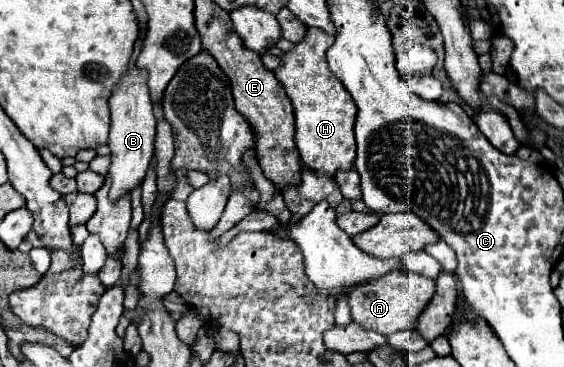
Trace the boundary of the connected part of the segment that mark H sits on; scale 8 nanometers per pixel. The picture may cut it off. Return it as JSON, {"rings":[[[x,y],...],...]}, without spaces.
{"rings":[[[309,28],[305,40],[295,44],[281,60],[283,66],[275,70],[275,78],[281,82],[295,112],[295,142],[301,154],[303,166],[315,174],[335,176],[339,170],[351,170],[355,160],[355,136],[353,122],[357,108],[345,86],[331,74],[327,66],[327,46],[333,38],[319,28]]]}

